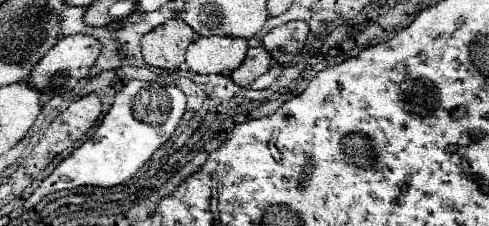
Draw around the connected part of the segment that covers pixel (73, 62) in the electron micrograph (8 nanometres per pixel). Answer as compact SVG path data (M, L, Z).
M68 35L64 39L60 39L60 43L56 43L56 47L52 47L48 51L48 55L44 55L44 59L40 59L40 63L32 69L32 75L28 77L30 85L36 87L42 95L42 101L50 101L54 97L62 97L68 91L72 91L80 79L84 79L92 65L96 63L96 57L100 55L100 41L92 35Z

